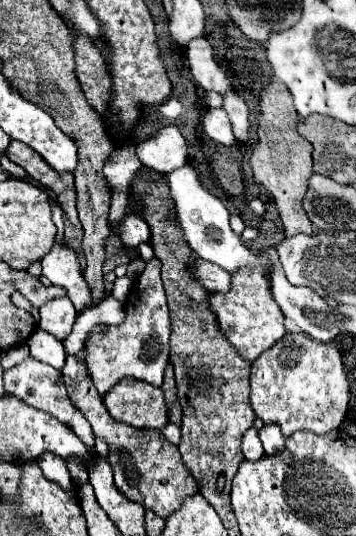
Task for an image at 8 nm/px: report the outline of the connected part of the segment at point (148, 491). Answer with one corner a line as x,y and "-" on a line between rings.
69,355
61,375
69,389
71,403
91,423
95,437
103,439
109,445
107,459
115,473
115,485
129,501
143,505
145,509
153,511
159,517
169,517
173,511
177,511
181,507
185,497
191,497
197,493
197,481
195,481
195,477
191,477
191,471
183,465
175,445
165,441
159,435
159,431
155,431
155,429
137,429
127,423
115,421
107,413
107,409
101,401
101,395
97,393
93,381
89,377
87,365
81,357

